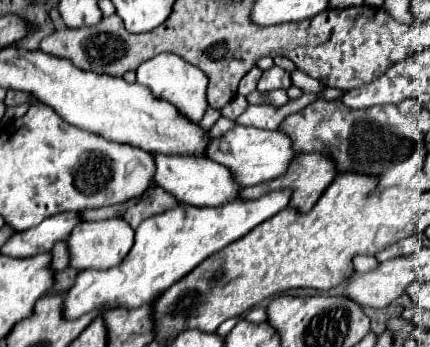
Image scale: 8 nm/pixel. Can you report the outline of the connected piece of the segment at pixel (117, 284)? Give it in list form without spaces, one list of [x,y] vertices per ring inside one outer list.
[[[281,189],[267,193],[259,199],[241,199],[235,197],[219,207],[191,207],[177,205],[177,209],[169,209],[169,213],[159,213],[145,219],[135,229],[135,245],[125,257],[125,261],[111,269],[87,269],[77,275],[75,285],[69,289],[65,297],[65,317],[79,319],[87,311],[93,309],[111,309],[111,307],[141,307],[149,303],[153,297],[161,295],[181,277],[191,273],[201,261],[229,243],[241,239],[259,223],[271,219],[275,213],[283,211],[289,205],[291,189]]]

